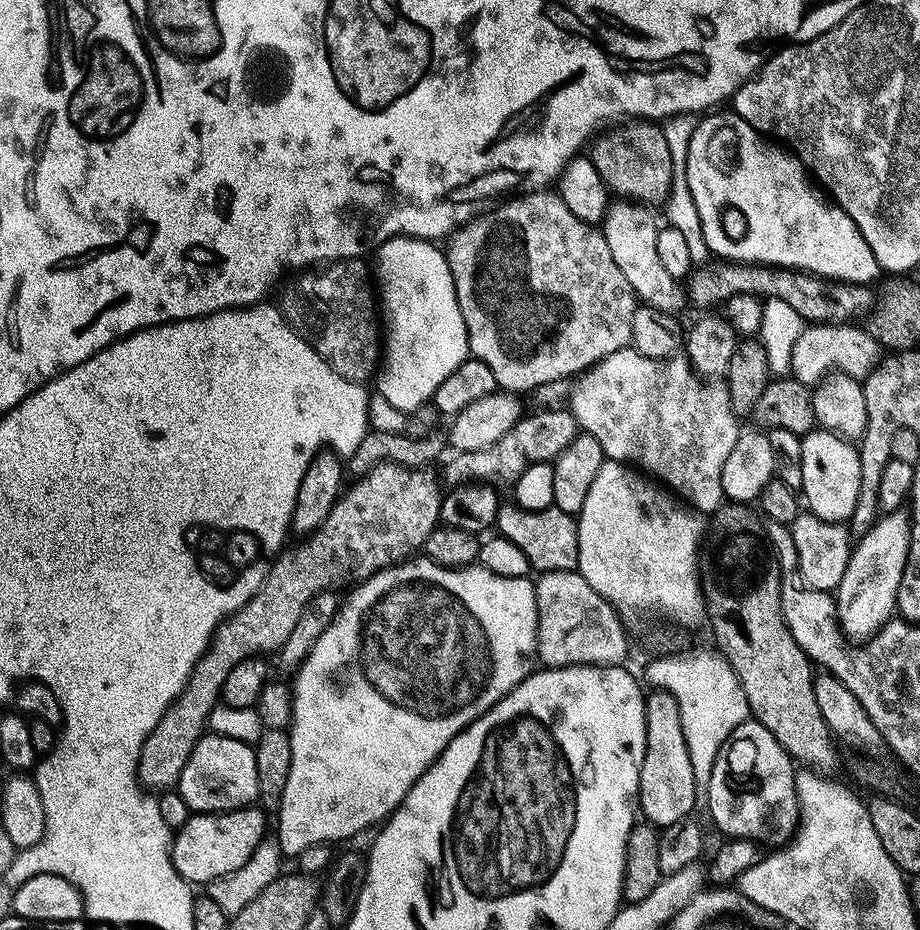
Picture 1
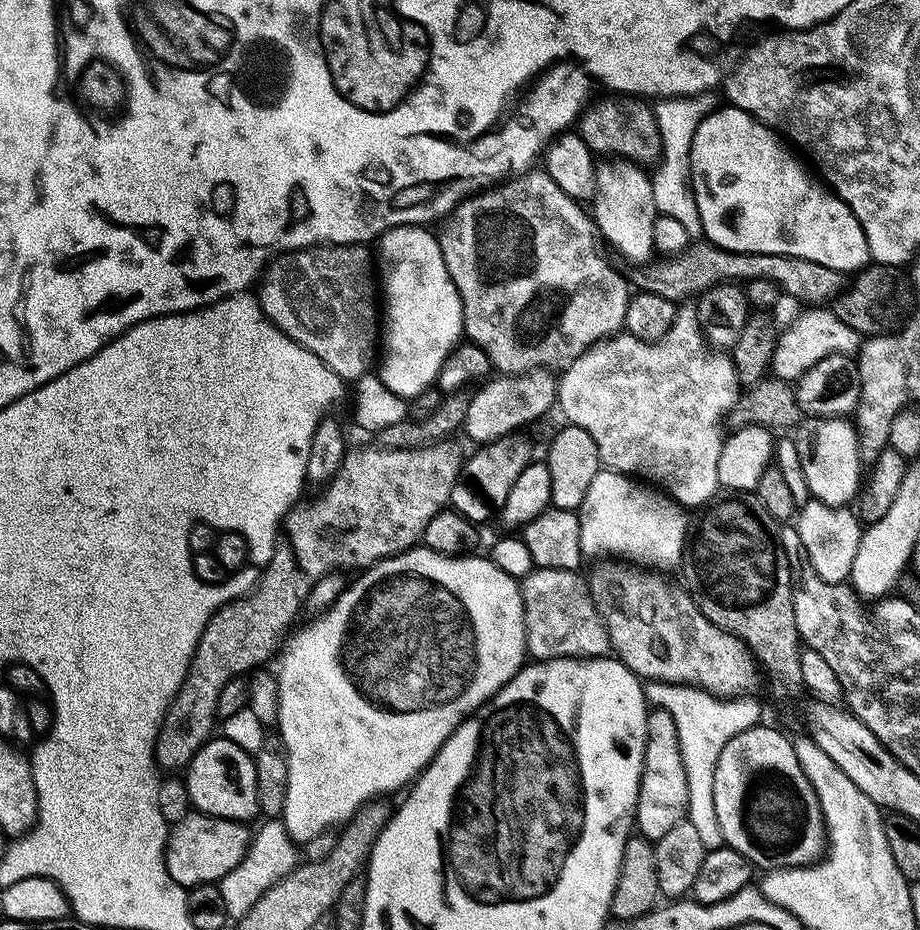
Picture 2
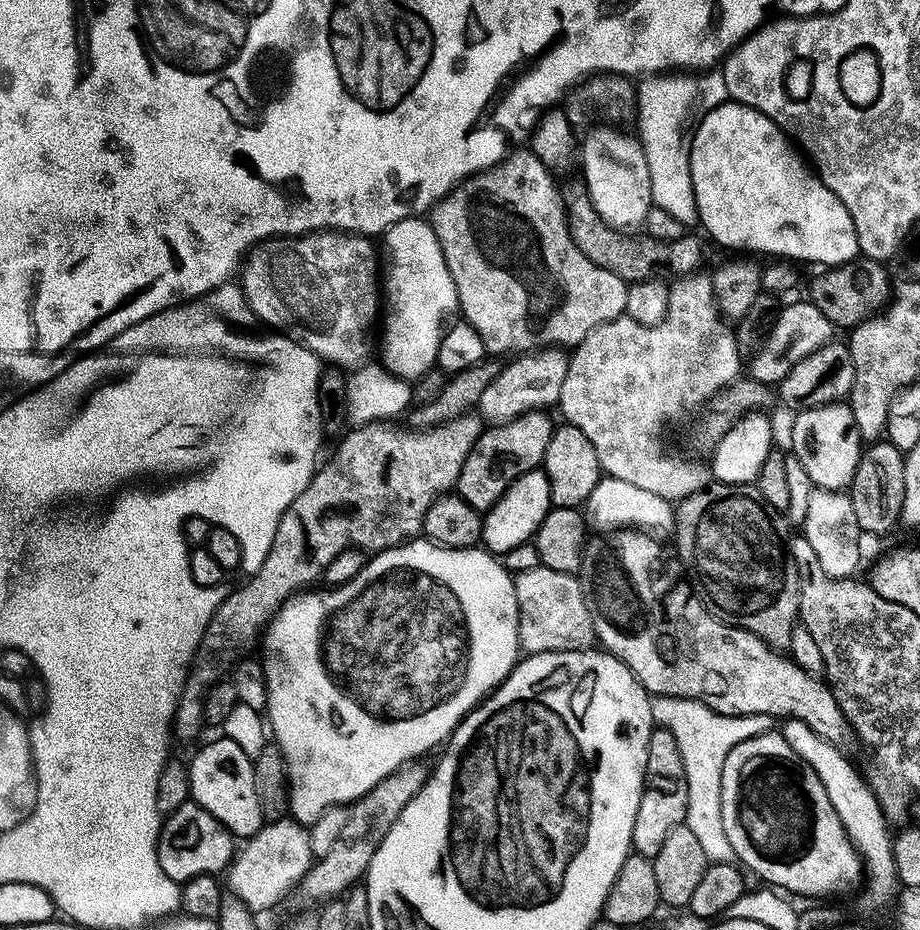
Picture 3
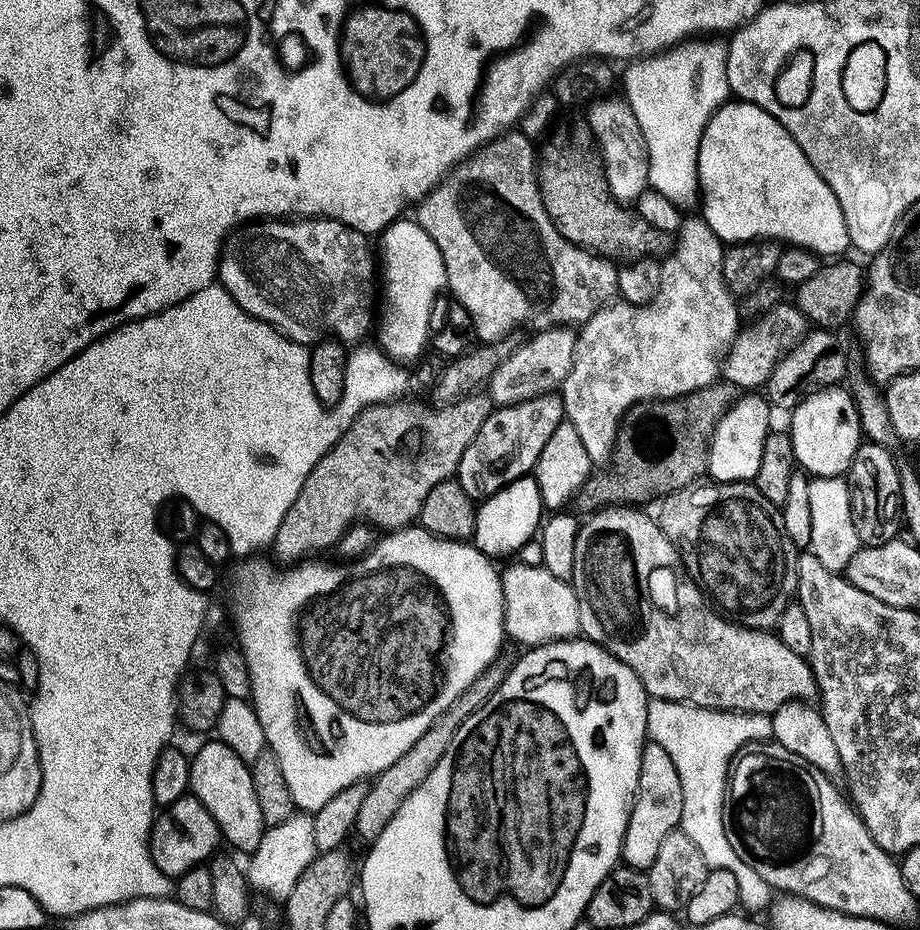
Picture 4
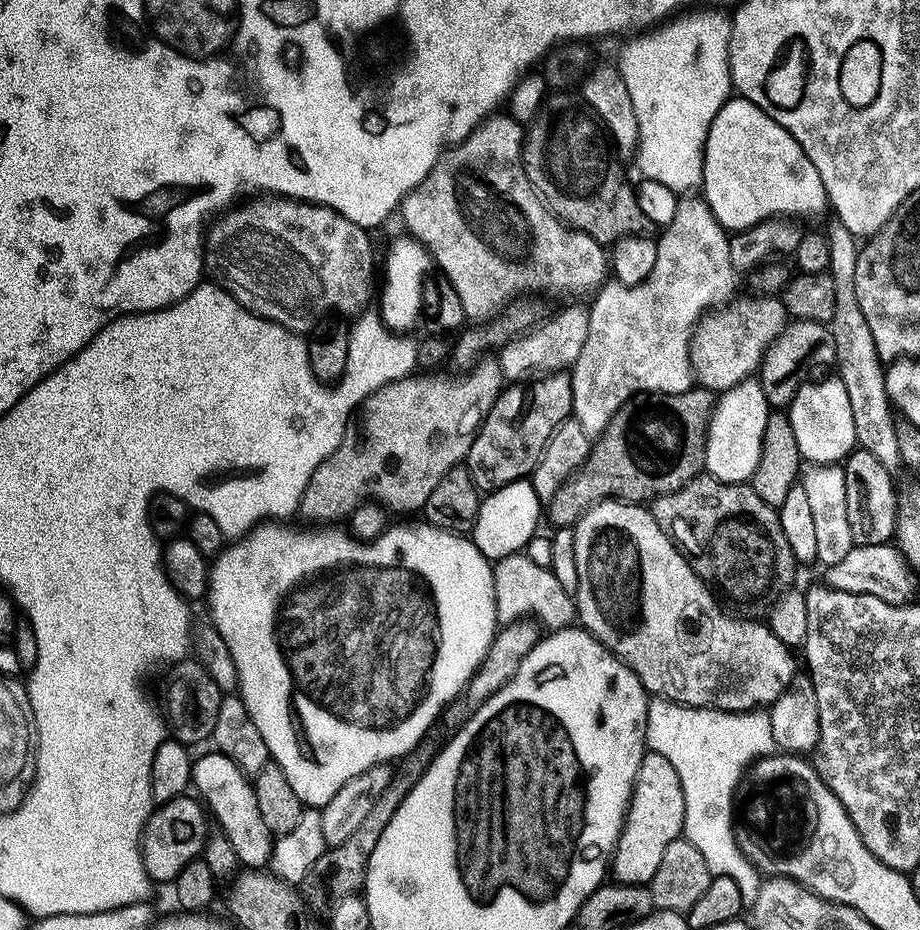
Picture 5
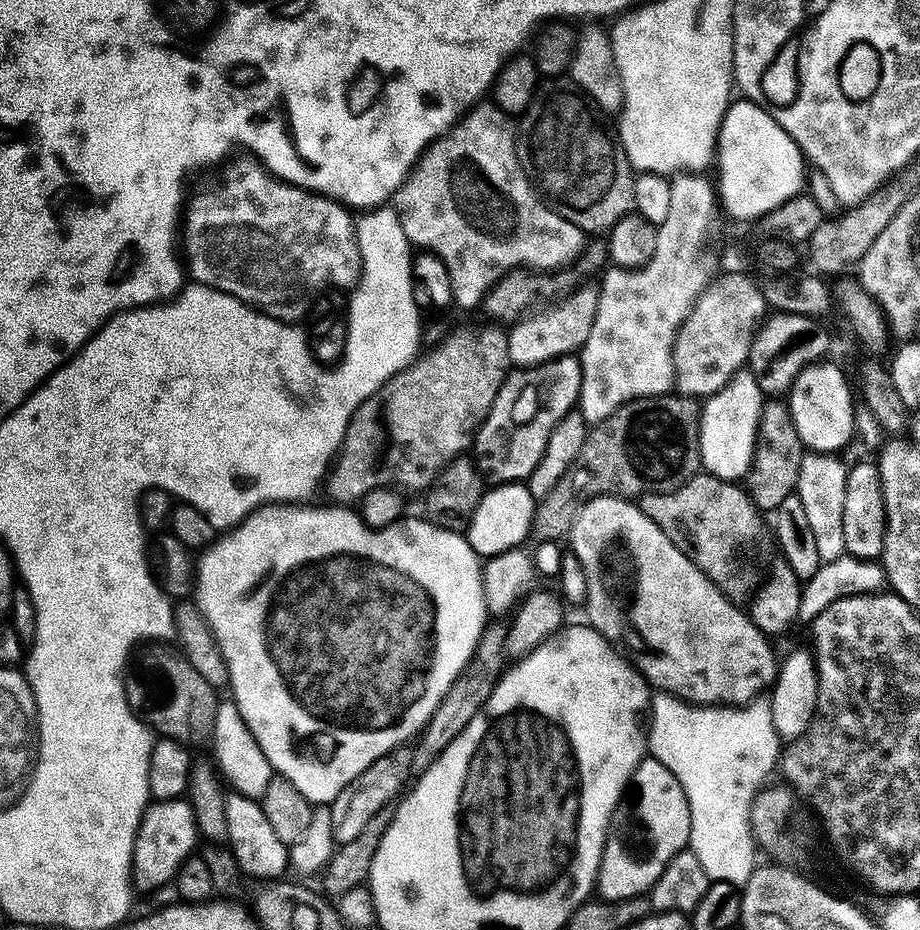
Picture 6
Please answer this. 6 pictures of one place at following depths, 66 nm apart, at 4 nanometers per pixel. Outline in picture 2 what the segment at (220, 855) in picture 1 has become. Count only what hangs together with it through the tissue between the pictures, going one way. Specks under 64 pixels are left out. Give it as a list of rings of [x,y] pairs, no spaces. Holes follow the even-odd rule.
[[[195,810],[186,814],[168,830],[168,840],[164,844],[164,865],[185,890],[198,884],[216,884],[223,876],[230,874],[246,854],[250,843],[250,828],[247,823],[208,816]]]

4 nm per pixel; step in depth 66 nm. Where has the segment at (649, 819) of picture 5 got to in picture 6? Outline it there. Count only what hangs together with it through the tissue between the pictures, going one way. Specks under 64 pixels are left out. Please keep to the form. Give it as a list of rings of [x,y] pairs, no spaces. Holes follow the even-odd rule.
[[[651,754],[632,772],[627,789],[616,809],[612,813],[612,823],[608,829],[608,837],[604,840],[604,853],[600,859],[600,872],[596,875],[596,888],[605,900],[635,900],[651,893],[654,882],[661,877],[666,862],[674,858],[674,854],[685,851],[689,847],[690,838],[690,802],[686,802],[686,790],[678,783],[678,778],[662,766]]]

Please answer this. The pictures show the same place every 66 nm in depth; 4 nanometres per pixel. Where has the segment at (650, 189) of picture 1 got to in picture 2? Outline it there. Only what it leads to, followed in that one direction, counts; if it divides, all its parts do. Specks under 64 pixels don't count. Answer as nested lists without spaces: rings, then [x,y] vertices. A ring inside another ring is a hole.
[[[626,95],[597,99],[581,112],[578,135],[593,154],[601,152],[601,157],[632,161],[639,166],[655,165],[660,158],[657,113],[644,104],[647,103],[643,99]]]

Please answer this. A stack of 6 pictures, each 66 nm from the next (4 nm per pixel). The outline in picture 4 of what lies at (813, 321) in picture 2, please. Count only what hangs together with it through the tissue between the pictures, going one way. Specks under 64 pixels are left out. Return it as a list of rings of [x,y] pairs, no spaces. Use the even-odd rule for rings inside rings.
[[[781,302],[770,311],[741,327],[728,347],[722,361],[722,376],[737,390],[760,390],[767,385],[770,374],[780,364],[780,359],[794,350],[810,331],[810,321],[792,302]]]

